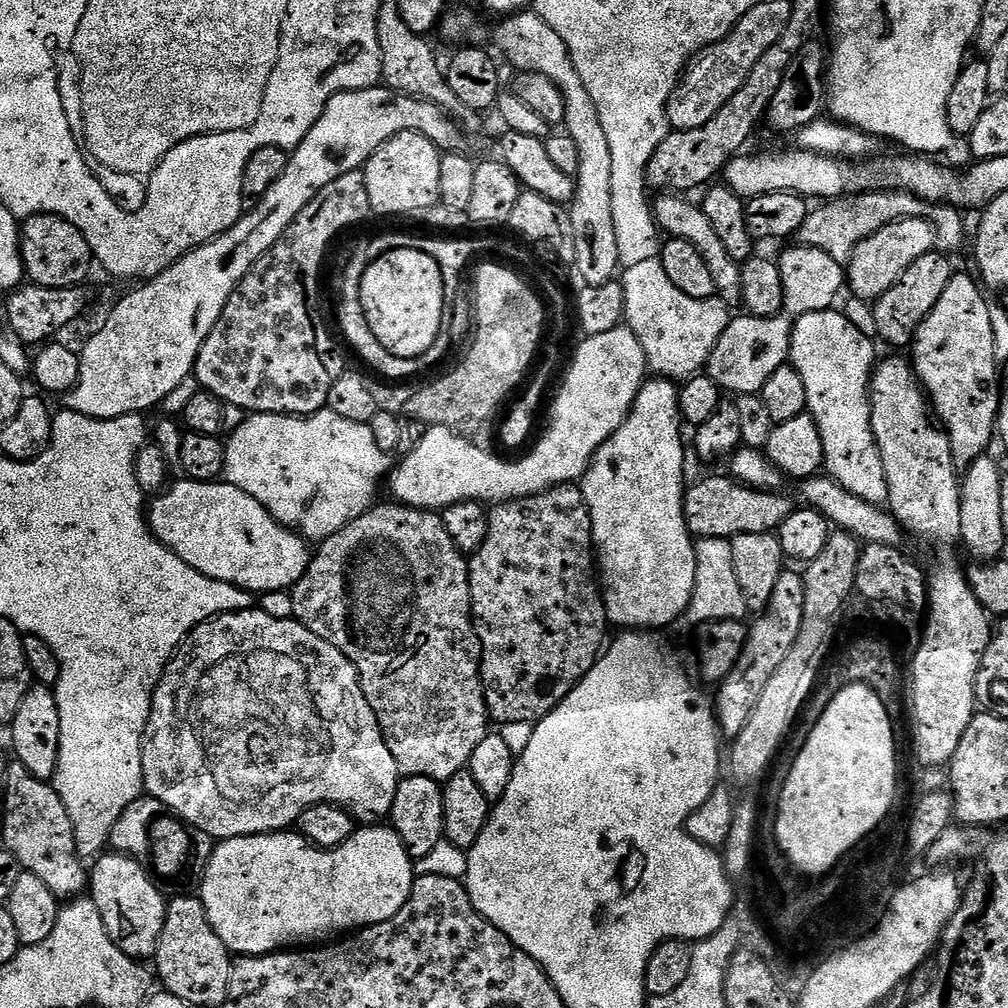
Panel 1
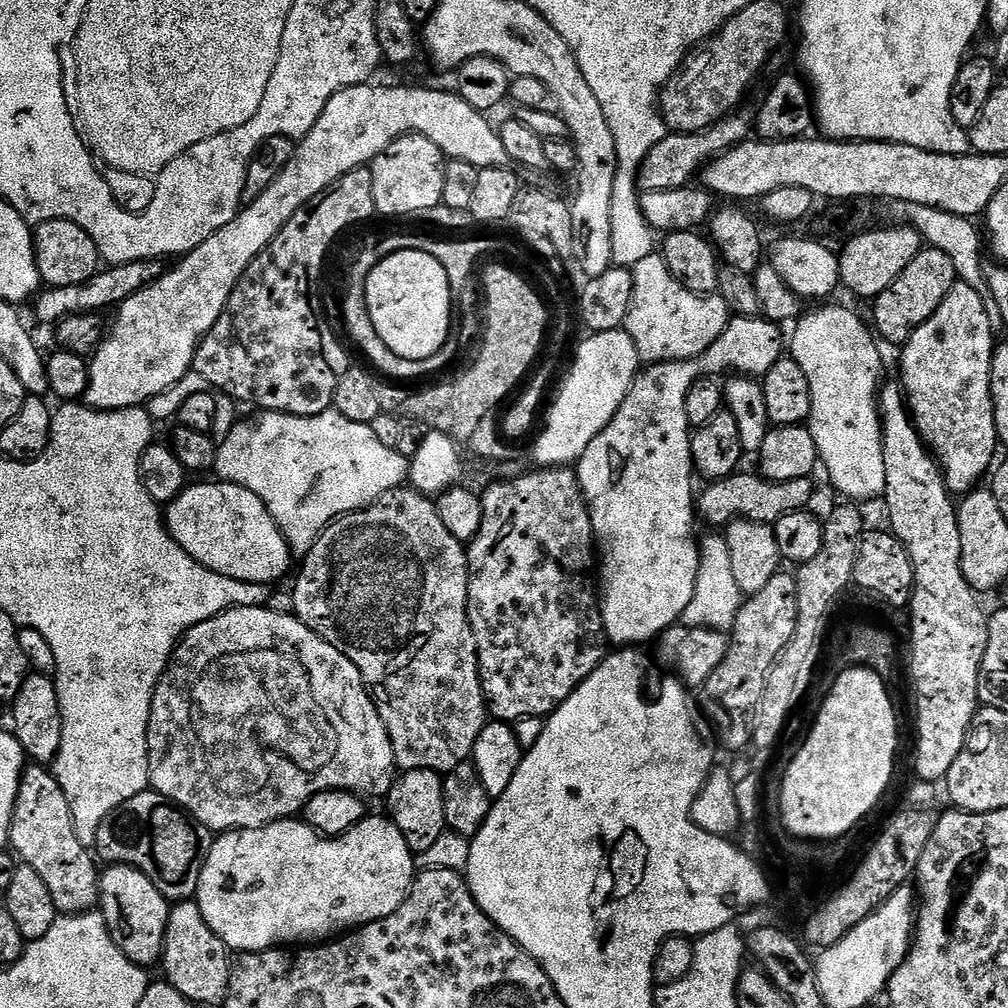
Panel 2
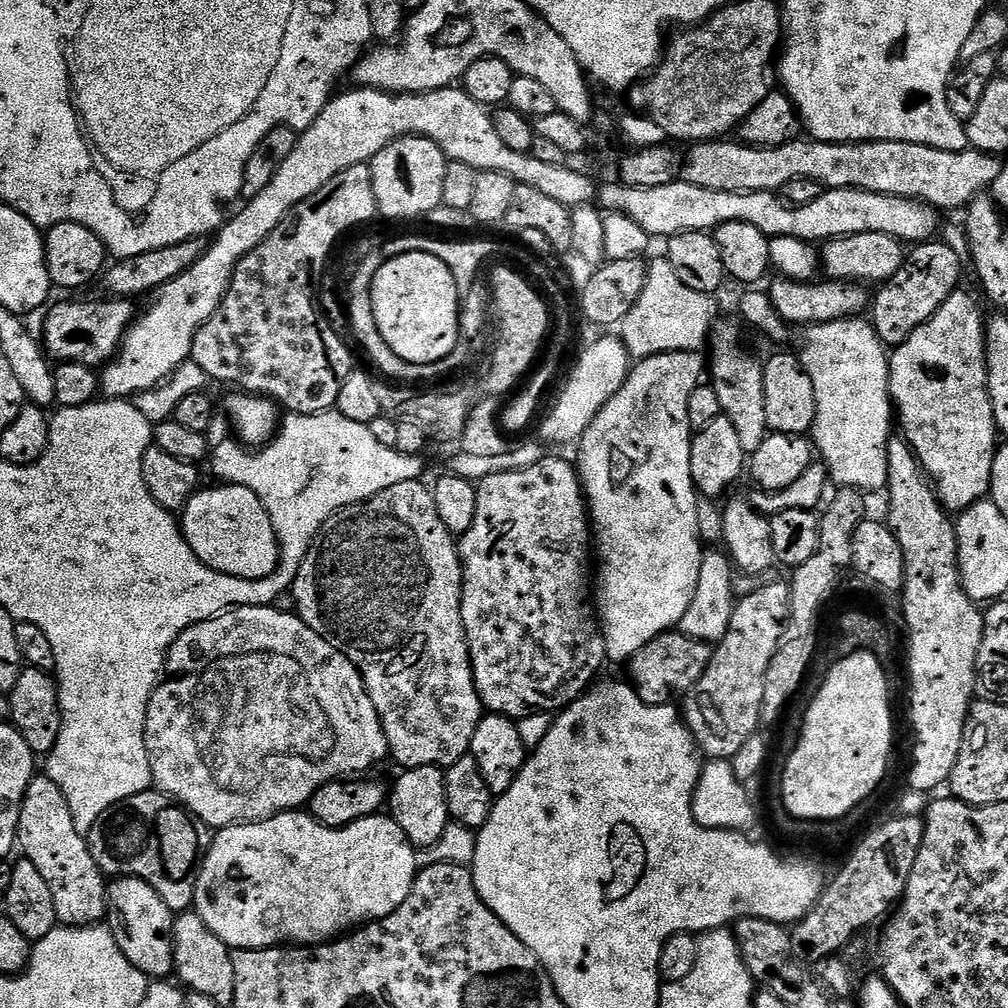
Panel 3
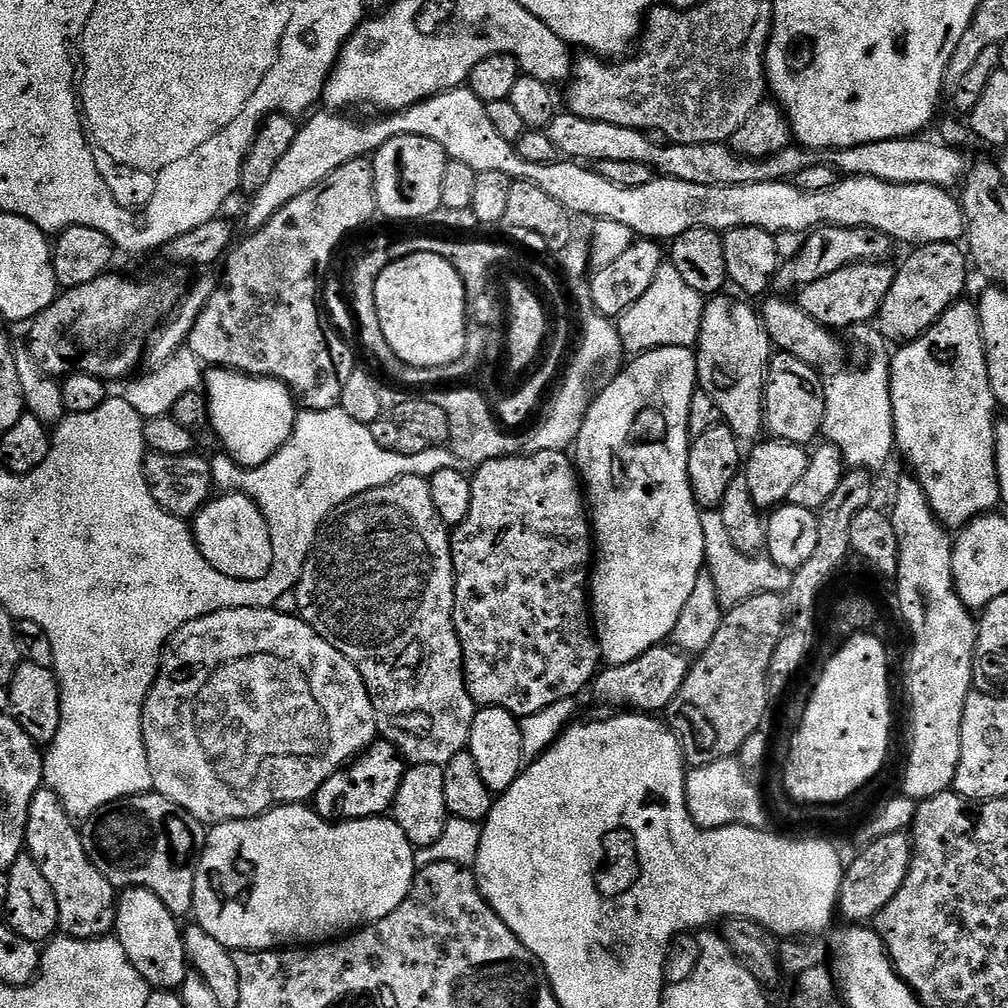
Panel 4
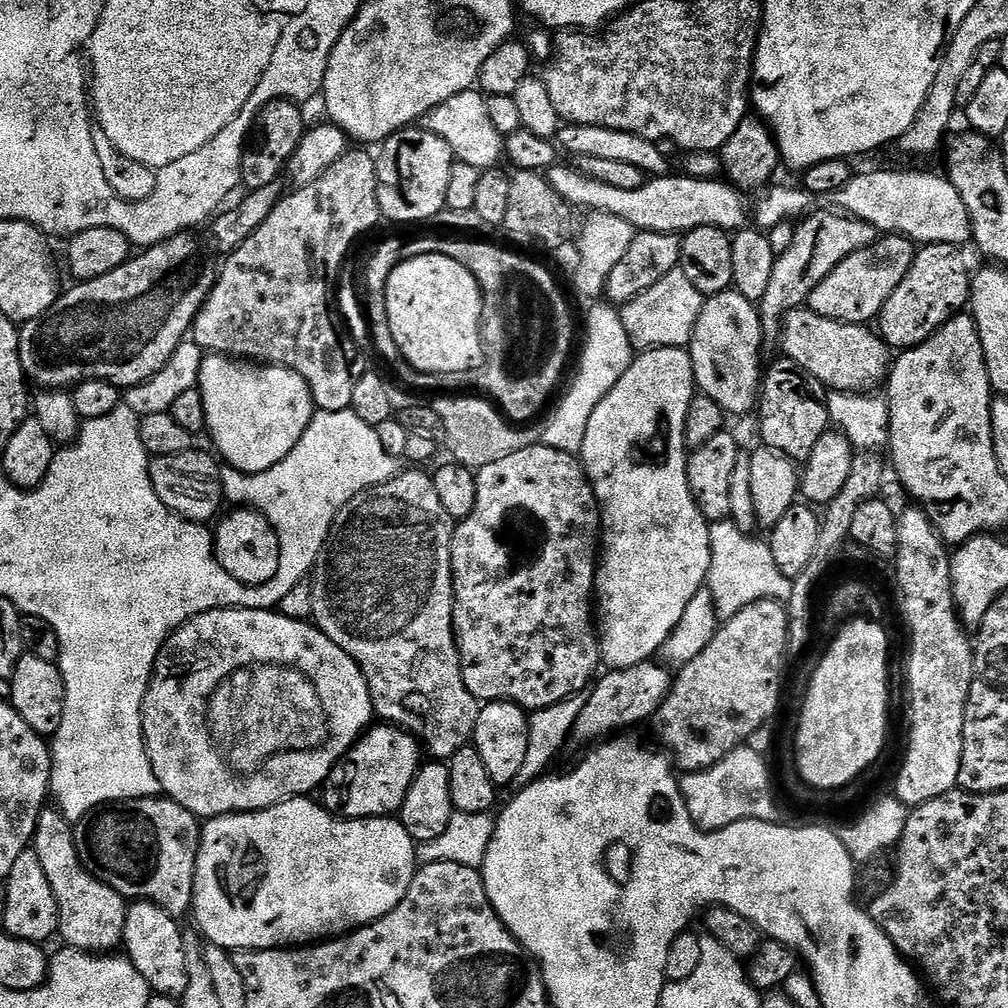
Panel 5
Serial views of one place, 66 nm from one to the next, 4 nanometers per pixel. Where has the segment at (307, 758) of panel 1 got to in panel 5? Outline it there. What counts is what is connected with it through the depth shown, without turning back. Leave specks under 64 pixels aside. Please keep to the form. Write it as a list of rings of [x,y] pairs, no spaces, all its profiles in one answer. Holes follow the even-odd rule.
[[[215,608],[187,620],[162,646],[156,665],[152,668],[152,681],[148,684],[148,693],[144,699],[142,726],[144,745],[154,770],[154,778],[158,778],[160,783],[161,793],[193,812],[197,818],[211,818],[229,816],[232,812],[261,812],[264,808],[281,804],[283,800],[304,798],[312,794],[315,788],[317,791],[327,780],[330,770],[334,770],[337,762],[348,755],[353,744],[364,735],[373,720],[372,699],[362,670],[348,657],[346,650],[334,646],[334,642],[330,642],[330,638],[326,638],[326,634],[322,634],[315,623],[295,620],[279,610]]]

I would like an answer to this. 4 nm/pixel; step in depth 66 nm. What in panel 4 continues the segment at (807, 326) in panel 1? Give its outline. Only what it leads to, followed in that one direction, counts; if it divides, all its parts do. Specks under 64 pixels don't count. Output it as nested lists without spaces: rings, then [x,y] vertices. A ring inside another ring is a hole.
[[[871,323],[858,324],[851,329],[853,336],[868,351],[868,361],[857,368],[841,367],[833,371],[824,385],[824,426],[822,436],[827,443],[835,446],[841,460],[852,470],[877,470],[896,448],[894,414],[890,402],[890,352],[887,352],[884,335],[879,327]]]

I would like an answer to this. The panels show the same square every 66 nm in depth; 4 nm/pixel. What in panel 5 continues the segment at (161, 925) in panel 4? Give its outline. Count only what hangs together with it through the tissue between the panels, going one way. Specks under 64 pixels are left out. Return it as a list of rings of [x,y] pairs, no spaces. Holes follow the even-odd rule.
[[[137,900],[128,904],[122,948],[134,970],[146,978],[149,989],[157,996],[182,997],[186,994],[186,982],[190,982],[190,953],[184,949],[184,936],[176,924],[179,924],[177,917],[156,904],[151,904],[149,900]]]

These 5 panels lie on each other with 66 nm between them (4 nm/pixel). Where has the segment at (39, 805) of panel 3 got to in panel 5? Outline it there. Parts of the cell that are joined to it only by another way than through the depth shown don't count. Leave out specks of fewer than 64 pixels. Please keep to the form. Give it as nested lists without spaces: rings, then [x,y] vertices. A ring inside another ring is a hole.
[[[45,807],[40,813],[34,847],[38,862],[42,862],[42,870],[46,870],[50,890],[54,890],[54,898],[58,902],[59,939],[64,939],[67,947],[76,948],[79,952],[115,953],[124,943],[128,904],[118,890],[106,886],[106,882],[82,866],[73,825],[55,807]]]

